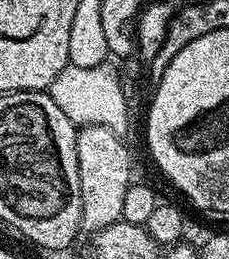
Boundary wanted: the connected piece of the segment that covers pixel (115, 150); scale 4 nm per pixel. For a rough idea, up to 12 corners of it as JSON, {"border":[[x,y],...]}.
{"border":[[77,129],[81,229],[121,220],[131,184],[122,134]]}

